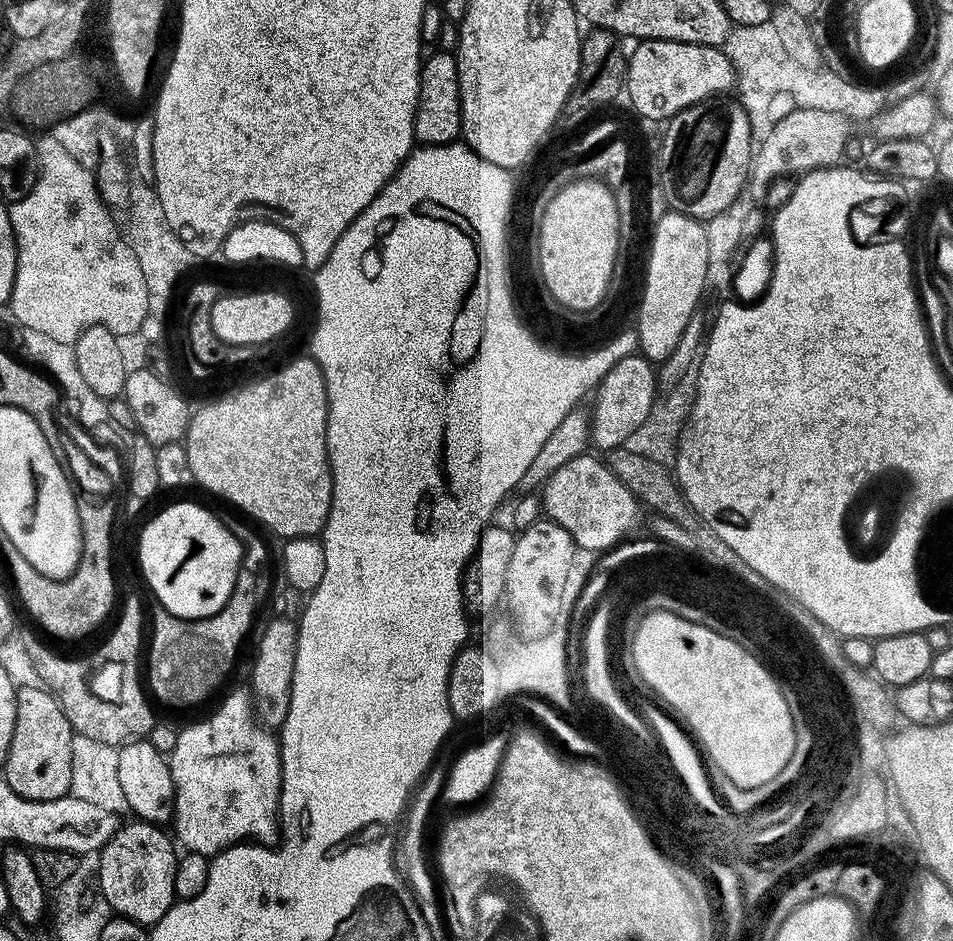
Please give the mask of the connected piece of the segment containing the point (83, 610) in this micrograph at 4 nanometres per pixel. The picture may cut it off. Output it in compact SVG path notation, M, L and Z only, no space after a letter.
M7 552L2 560L12 571L12 580L16 583L15 595L18 600L20 595L25 610L36 619L38 627L45 628L50 635L57 636L60 640L80 640L83 636L90 635L108 615L113 615L114 605L117 603L116 576L108 580L108 576L70 575L64 580L55 580L34 571L30 562L26 562L18 552Z

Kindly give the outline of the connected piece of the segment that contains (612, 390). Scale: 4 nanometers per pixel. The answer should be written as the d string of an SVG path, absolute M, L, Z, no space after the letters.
M639 354L622 358L622 362L614 362L610 370L602 377L594 389L596 401L590 405L591 443L603 450L624 447L626 438L646 422L652 408L658 402L658 372L653 361Z

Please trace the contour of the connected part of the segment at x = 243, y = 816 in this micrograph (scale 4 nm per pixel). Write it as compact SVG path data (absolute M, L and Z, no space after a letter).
M247 691L232 692L220 705L216 712L209 714L205 720L200 720L197 724L192 724L189 728L180 728L176 733L176 745L170 753L168 769L172 771L174 778L174 794L176 795L176 811L172 814L171 827L176 827L174 831L175 839L181 849L197 852L206 857L213 857L218 852L231 848L233 844L241 842L259 842L271 845L278 836L278 817L280 815L280 742L279 739L269 729L261 726L254 719L254 705L251 695Z

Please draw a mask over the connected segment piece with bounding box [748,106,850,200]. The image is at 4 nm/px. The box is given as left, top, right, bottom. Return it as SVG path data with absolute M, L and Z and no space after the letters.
M797 106L792 114L778 122L767 139L753 151L749 165L748 194L757 200L765 196L768 186L783 176L799 177L816 168L830 168L841 163L844 144L850 135L850 120L825 106L804 108Z

